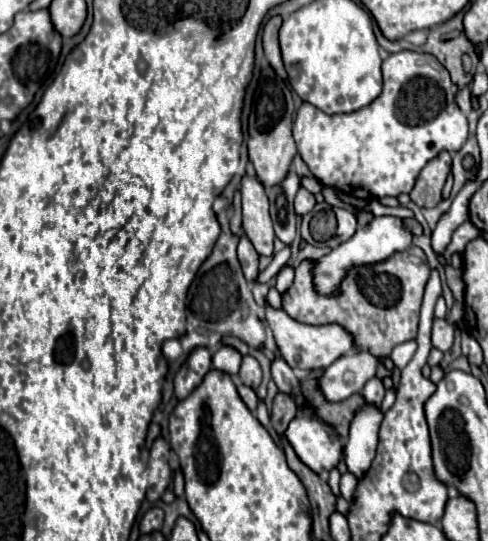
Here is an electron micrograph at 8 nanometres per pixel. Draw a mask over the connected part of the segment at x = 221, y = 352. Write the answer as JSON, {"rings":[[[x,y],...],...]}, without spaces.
{"rings":[[[220,346],[212,354],[212,366],[222,370],[222,372],[230,372],[232,376],[238,374],[240,360],[242,360],[242,354],[236,348],[232,348],[232,346]]]}

